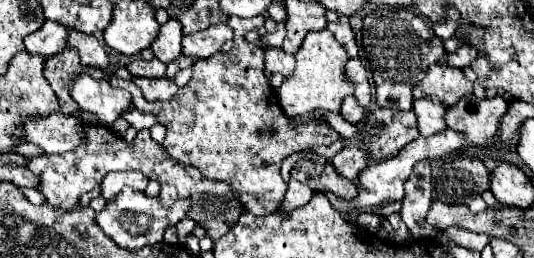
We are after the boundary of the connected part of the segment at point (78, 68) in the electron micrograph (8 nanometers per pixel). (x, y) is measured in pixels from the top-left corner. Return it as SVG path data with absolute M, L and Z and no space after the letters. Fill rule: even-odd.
M64 48L60 54L54 54L44 64L44 78L54 88L62 114L74 114L74 110L78 110L76 102L70 96L70 88L72 88L72 78L76 78L80 74L88 74L94 80L104 78L104 72L100 68L82 66L78 62L76 50L72 50L72 48Z

